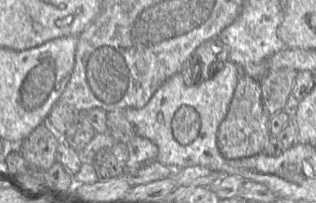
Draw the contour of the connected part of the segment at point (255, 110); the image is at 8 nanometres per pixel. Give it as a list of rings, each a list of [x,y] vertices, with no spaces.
[[[247,74],[239,77],[226,117],[217,133],[217,145],[226,159],[240,159],[262,153],[270,136],[269,118],[262,99],[260,81]]]

